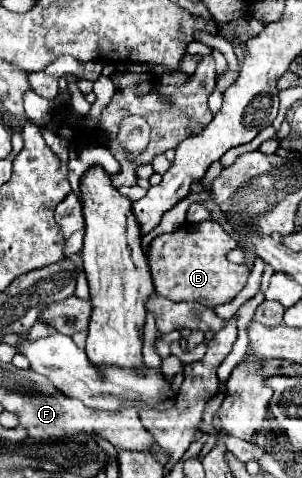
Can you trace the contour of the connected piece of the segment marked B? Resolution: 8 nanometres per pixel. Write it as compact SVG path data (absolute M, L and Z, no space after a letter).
M202 221L198 225L182 225L172 233L164 233L150 243L148 265L152 271L156 291L170 301L198 301L208 307L224 305L232 301L250 275L248 265L232 265L226 255L236 247L236 241L224 233L214 221Z

